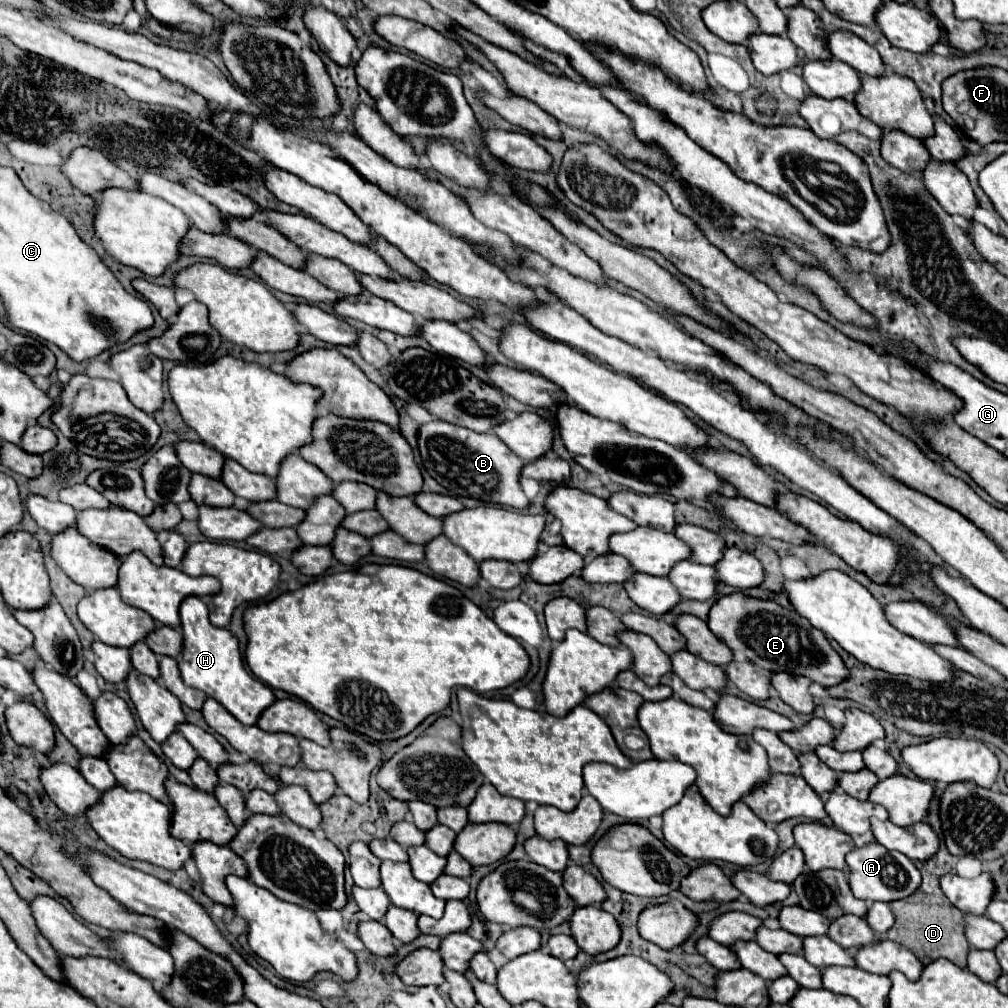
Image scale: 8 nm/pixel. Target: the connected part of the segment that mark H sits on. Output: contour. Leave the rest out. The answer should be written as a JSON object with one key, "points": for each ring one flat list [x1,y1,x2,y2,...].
{"points":[[189,595,181,603,181,633,183,633,183,651,181,655,177,655,177,665,185,685,195,687,213,697,241,723,255,725,261,711,275,701,275,695,271,687,251,677,249,671,245,669,237,637,233,637,229,629,215,627,209,623,207,605,203,603,201,597]]}

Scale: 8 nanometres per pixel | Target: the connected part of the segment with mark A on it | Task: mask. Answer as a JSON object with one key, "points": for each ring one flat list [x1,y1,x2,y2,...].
{"points":[[877,841,867,843,863,847,855,847,851,853,847,853,847,867,847,881,853,889,853,895,865,901,889,903,895,899,903,899,909,897,909,893,913,893,921,883,921,873,909,857,905,857,899,851,889,851,881,847,881,843]]}

